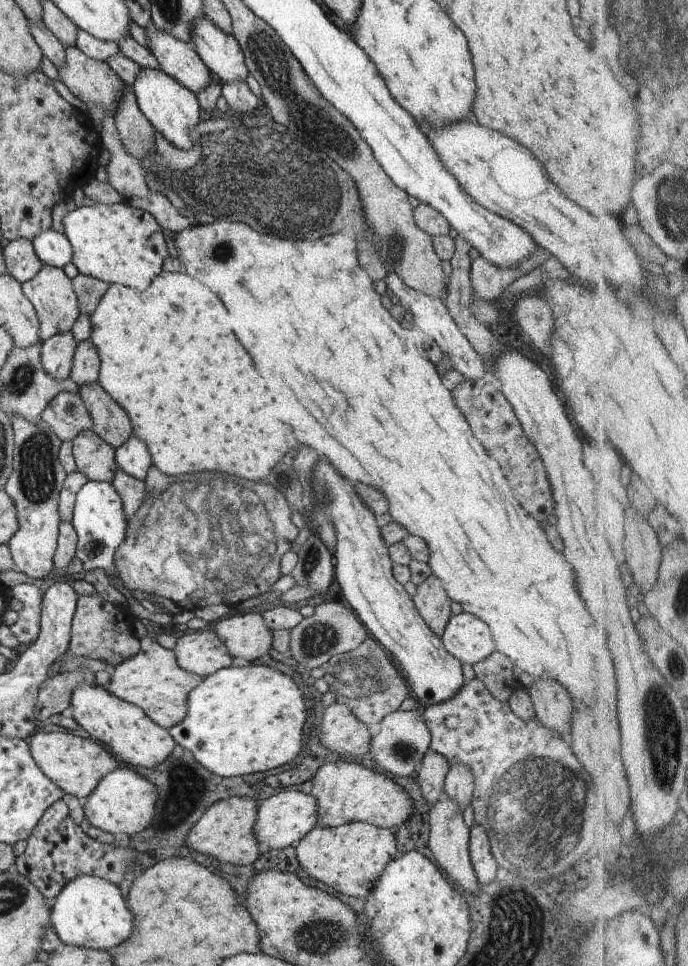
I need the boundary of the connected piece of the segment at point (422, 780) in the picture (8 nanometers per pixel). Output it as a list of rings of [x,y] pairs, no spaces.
[[[430,749],[426,751],[416,775],[421,792],[429,805],[434,805],[443,796],[445,778],[450,766],[450,762],[439,752]]]

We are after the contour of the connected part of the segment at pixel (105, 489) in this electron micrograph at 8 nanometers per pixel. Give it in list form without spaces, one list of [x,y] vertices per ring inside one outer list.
[[[88,481],[76,495],[73,508],[72,526],[77,532],[76,558],[83,564],[83,572],[102,568],[123,586],[122,580],[118,578],[118,570],[114,564],[116,548],[126,538],[127,518],[124,514],[122,498],[112,483],[102,481]]]

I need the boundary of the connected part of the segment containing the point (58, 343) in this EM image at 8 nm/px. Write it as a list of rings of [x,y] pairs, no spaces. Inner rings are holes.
[[[72,331],[54,334],[41,343],[41,360],[44,370],[54,380],[71,376],[77,342]]]

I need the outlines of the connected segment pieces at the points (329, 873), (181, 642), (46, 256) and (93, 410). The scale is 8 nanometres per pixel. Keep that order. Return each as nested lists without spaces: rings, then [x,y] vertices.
[[[354,821],[336,827],[314,827],[295,846],[302,870],[324,882],[328,888],[347,896],[367,896],[386,865],[397,857],[396,831],[368,822]]]
[[[188,630],[187,633],[177,634],[173,651],[180,668],[203,679],[221,668],[232,667],[234,659],[228,654],[220,636],[212,630]]]
[[[50,229],[35,234],[31,241],[36,256],[44,265],[52,265],[62,269],[72,260],[72,246],[65,234]]]
[[[98,381],[80,386],[78,393],[92,417],[91,430],[104,442],[116,449],[133,435],[133,425],[127,412]]]

